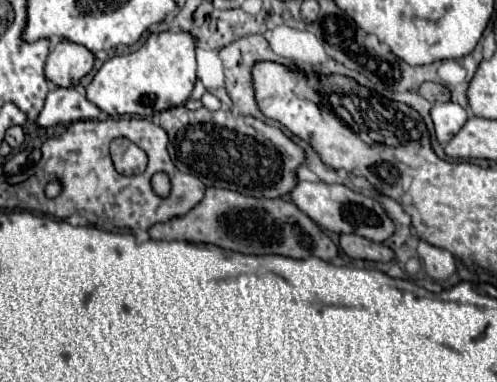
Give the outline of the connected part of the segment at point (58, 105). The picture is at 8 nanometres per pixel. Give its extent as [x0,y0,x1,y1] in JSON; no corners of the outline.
[35,89,101,127]

